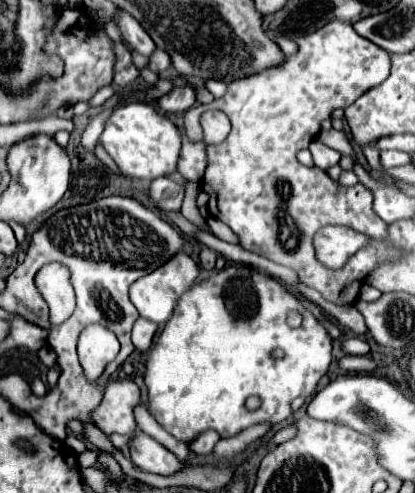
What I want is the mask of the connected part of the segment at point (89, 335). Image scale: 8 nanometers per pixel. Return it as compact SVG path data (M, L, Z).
M89 324L79 334L77 354L83 366L85 378L89 382L97 382L103 376L103 370L113 361L120 351L117 336L101 324Z

